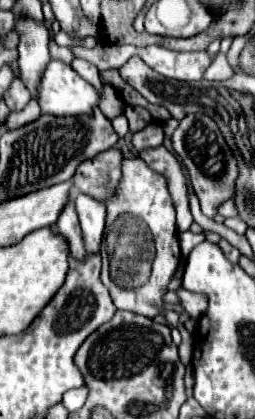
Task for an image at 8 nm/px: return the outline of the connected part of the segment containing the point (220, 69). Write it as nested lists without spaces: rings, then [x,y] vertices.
[[[222,40],[222,46],[220,46],[220,52],[218,52],[218,56],[216,56],[216,60],[208,66],[208,70],[204,72],[204,78],[207,80],[220,80],[222,76],[232,76],[234,72],[232,72],[232,68],[230,68],[230,64],[228,64],[228,60],[226,60],[226,52],[228,52],[228,48],[230,48],[230,44],[232,44],[232,40]]]

